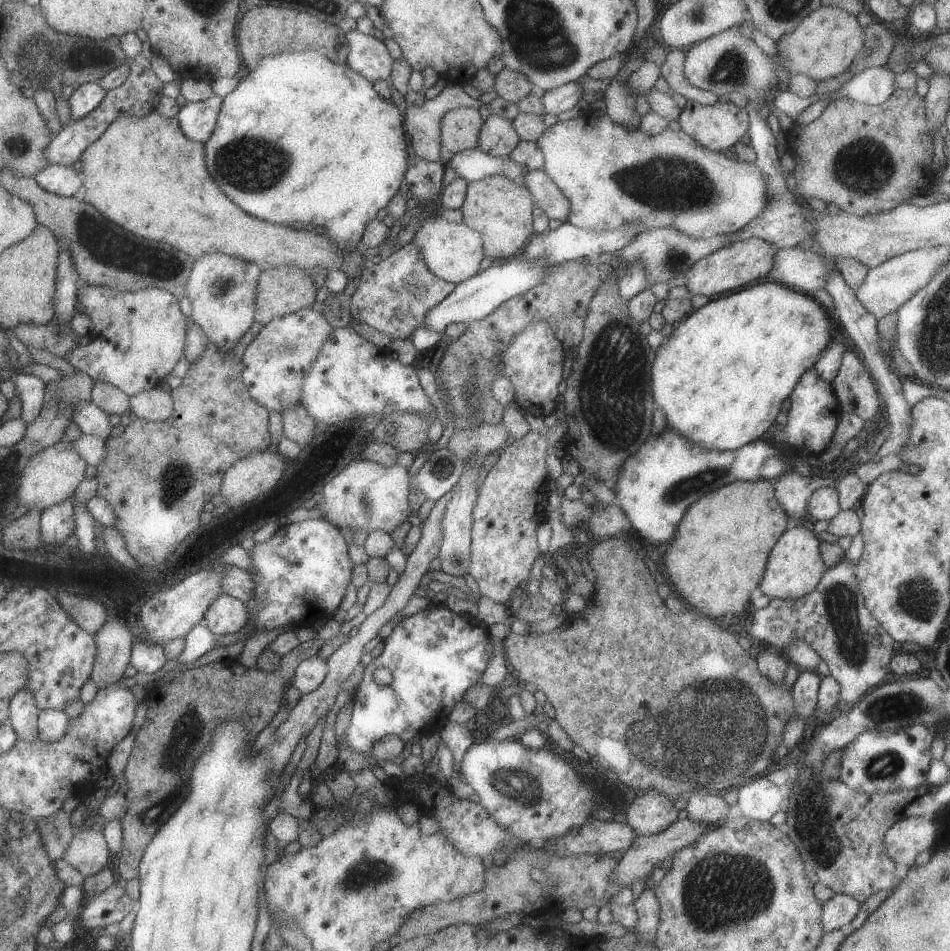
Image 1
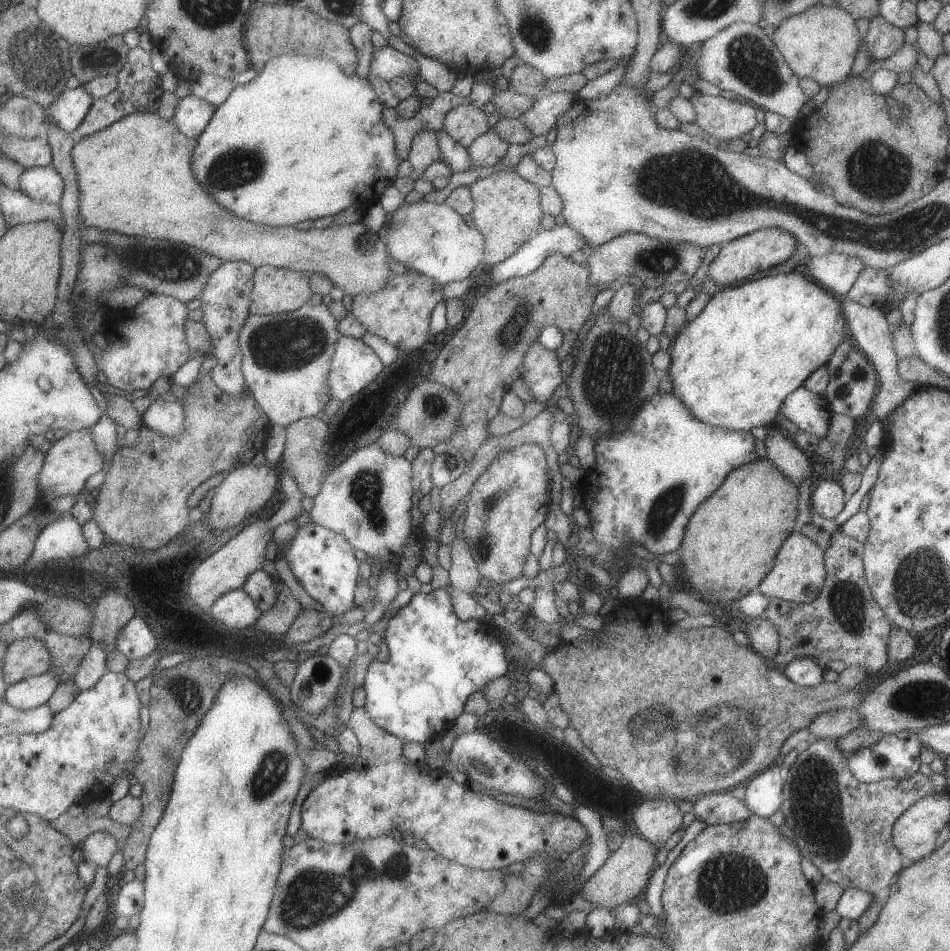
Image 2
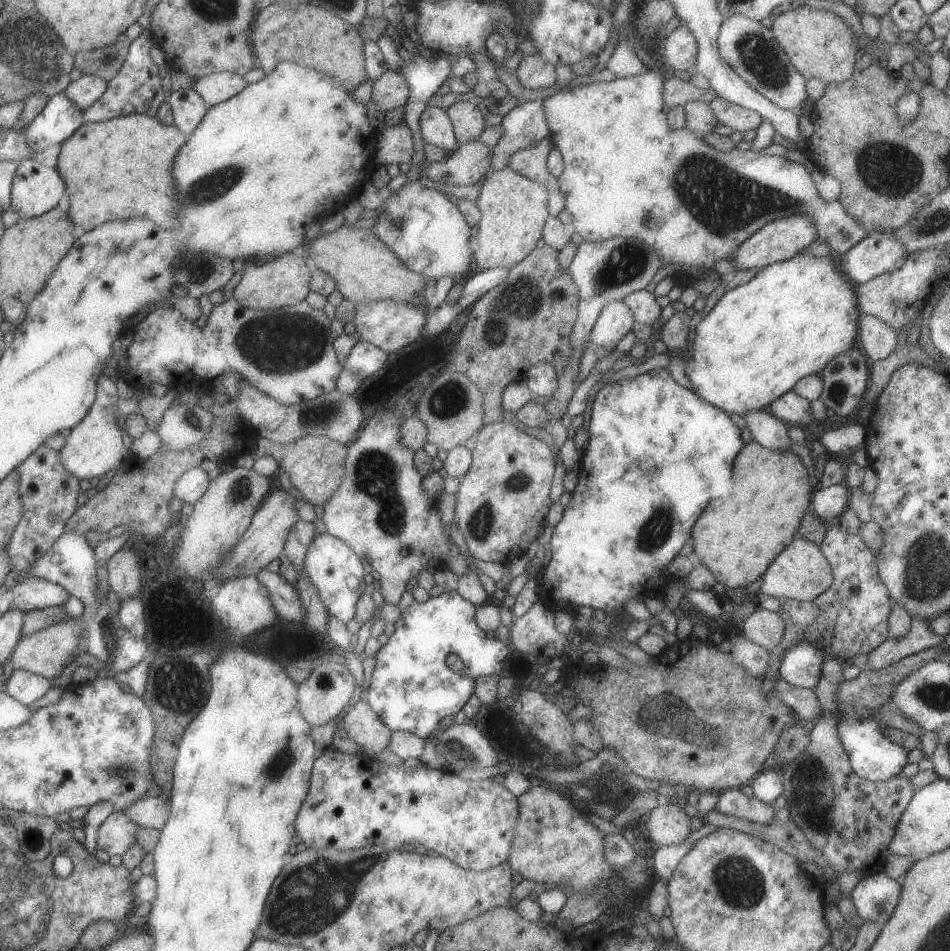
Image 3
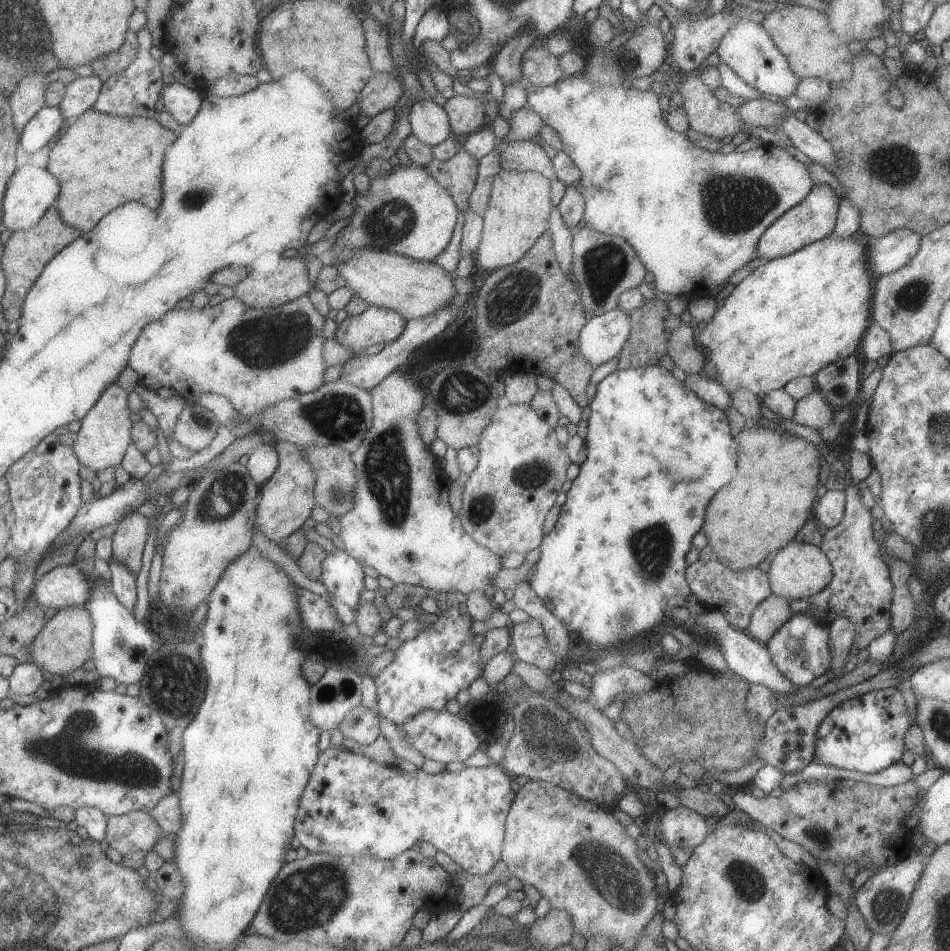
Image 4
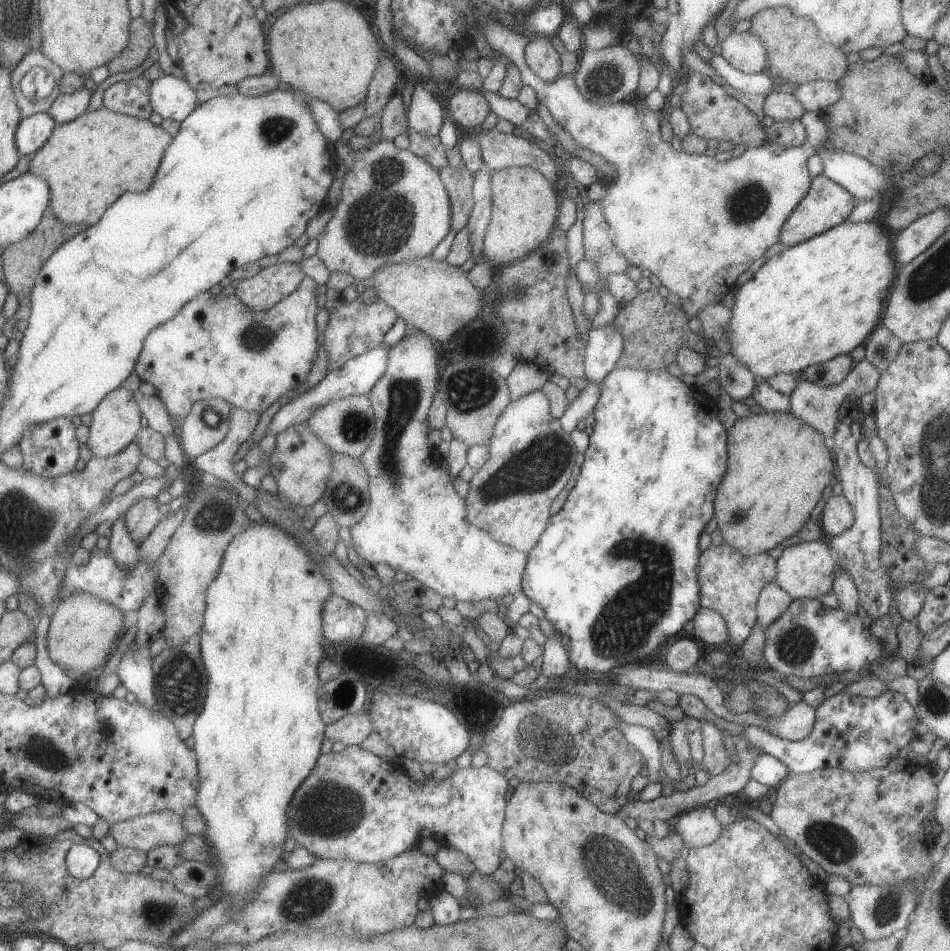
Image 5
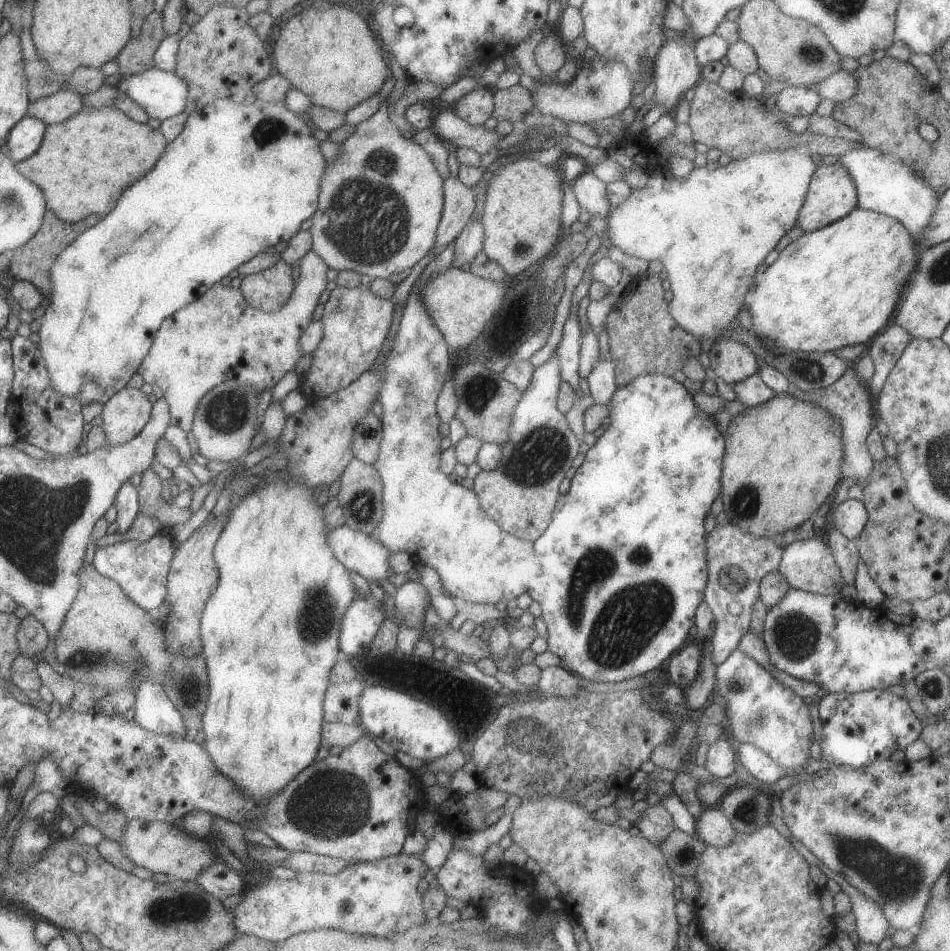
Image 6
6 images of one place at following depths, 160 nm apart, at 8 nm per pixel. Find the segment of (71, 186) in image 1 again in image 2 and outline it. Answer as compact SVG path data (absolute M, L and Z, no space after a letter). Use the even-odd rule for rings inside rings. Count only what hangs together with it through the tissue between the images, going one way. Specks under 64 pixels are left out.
M52 165L25 169L19 186L23 194L43 204L57 205L64 191L63 179Z

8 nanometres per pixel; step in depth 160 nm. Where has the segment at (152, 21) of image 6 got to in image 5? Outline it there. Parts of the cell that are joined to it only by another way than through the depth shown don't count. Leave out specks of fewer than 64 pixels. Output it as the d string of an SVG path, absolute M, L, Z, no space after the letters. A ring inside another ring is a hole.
M139 15L129 21L129 42L123 50L108 64L110 73L127 72L137 68L148 58L148 50L153 46L151 37L152 24Z

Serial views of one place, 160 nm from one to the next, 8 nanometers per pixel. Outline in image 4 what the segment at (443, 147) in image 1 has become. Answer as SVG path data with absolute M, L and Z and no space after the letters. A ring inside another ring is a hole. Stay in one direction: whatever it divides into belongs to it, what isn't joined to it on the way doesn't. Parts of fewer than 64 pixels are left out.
M460 89L453 98L446 100L442 108L447 114L450 132L457 136L477 132L487 124L483 104Z

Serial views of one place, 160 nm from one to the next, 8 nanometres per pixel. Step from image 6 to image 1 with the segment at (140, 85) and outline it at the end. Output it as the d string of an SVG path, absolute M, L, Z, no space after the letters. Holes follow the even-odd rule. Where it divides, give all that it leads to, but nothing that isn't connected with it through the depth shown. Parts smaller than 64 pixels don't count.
M213 94L204 101L186 102L176 114L181 132L192 141L204 143L215 128L222 98Z

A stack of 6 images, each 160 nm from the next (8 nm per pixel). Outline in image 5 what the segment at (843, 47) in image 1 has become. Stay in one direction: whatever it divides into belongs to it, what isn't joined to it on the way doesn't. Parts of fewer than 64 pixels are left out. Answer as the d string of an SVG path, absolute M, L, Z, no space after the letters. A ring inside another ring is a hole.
M771 7L759 10L749 20L749 32L753 33L765 47L765 72L781 82L835 81L847 77L846 54L829 41L821 38L814 22L805 17L796 17L788 8Z

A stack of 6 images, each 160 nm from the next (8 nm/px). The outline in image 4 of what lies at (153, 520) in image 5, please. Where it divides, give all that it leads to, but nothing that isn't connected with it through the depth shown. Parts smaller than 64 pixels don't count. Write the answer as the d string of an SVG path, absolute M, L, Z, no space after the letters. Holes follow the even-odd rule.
M133 510L119 522L115 532L110 536L112 542L110 558L119 560L135 576L141 568L141 556L151 526L152 521Z

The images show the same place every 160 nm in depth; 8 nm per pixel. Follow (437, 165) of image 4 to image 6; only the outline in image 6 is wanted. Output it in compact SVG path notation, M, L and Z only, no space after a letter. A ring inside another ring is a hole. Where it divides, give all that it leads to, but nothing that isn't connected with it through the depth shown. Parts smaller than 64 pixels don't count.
M447 177L442 182L442 211L436 228L434 247L442 249L455 238L475 210L475 195L459 179Z

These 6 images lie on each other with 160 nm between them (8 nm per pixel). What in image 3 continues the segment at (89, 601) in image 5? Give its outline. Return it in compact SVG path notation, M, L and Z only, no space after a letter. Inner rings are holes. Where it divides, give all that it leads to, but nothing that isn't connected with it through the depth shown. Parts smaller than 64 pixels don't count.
M67 617L50 627L21 637L12 650L10 658L13 669L23 669L43 676L47 680L57 677L70 662L82 637L83 624L80 618Z

